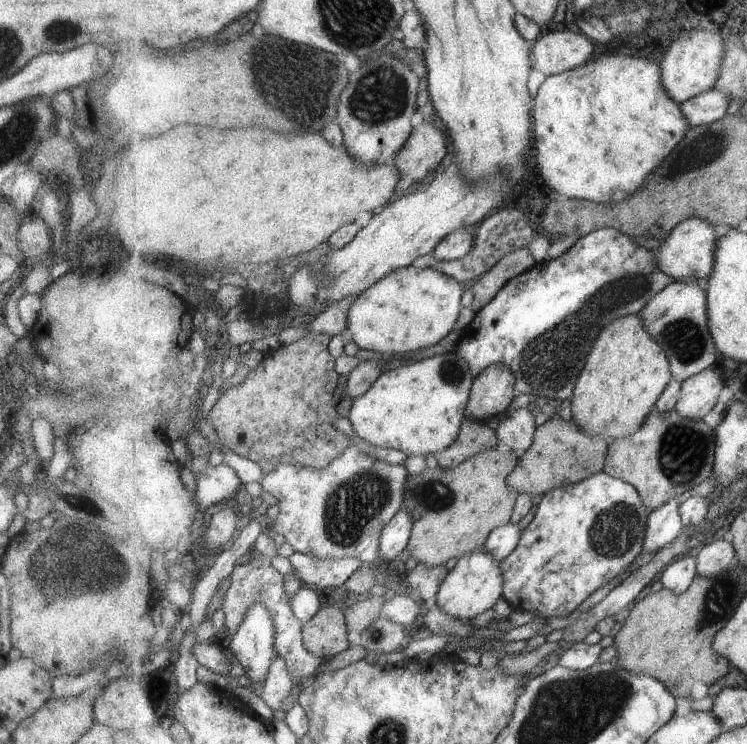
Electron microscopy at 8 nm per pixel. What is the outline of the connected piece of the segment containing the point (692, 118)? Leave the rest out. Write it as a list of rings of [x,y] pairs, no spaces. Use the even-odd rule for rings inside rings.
[[[717,89],[701,93],[681,103],[683,114],[691,127],[708,125],[723,118],[729,110],[731,98],[728,94]]]

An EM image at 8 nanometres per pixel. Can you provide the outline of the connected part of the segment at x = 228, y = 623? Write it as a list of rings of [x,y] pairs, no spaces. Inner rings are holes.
[[[249,560],[246,564],[235,566],[231,578],[231,586],[225,592],[222,610],[225,614],[225,626],[228,632],[228,639],[231,638],[242,625],[250,607],[255,603],[263,603],[274,616],[275,623],[275,646],[279,657],[283,657],[287,663],[287,670],[292,674],[296,683],[302,683],[313,679],[318,675],[320,666],[325,660],[315,656],[304,645],[303,627],[304,624],[297,618],[292,607],[288,592],[286,591],[286,578],[279,570],[271,566],[271,562],[263,560]]]

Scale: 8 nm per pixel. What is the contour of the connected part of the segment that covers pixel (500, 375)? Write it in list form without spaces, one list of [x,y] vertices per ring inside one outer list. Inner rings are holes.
[[[496,364],[487,367],[474,380],[474,385],[470,392],[470,401],[468,402],[466,418],[487,423],[491,418],[501,418],[504,416],[508,406],[511,406],[511,403],[517,395],[514,391],[516,382],[517,377],[515,373],[505,365]]]

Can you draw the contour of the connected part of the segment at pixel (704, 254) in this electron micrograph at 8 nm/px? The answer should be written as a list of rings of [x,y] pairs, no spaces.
[[[693,217],[681,221],[670,233],[660,248],[655,253],[656,265],[675,281],[691,282],[697,278],[709,278],[714,268],[714,256],[718,249],[718,240],[726,232],[729,232],[730,226],[721,225],[716,227],[714,224]]]

